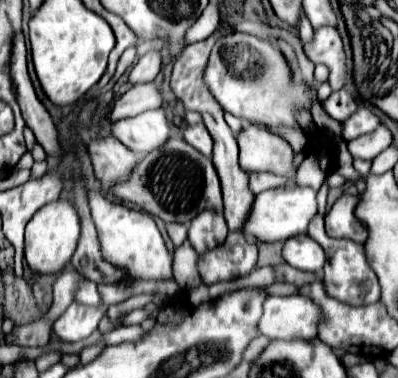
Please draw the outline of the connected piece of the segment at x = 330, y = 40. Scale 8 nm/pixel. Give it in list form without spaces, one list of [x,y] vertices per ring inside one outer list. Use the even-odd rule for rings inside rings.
[[[335,28],[315,30],[311,44],[305,44],[305,54],[315,64],[325,64],[331,70],[329,84],[333,90],[341,90],[347,78],[347,56],[343,50],[341,36]]]

